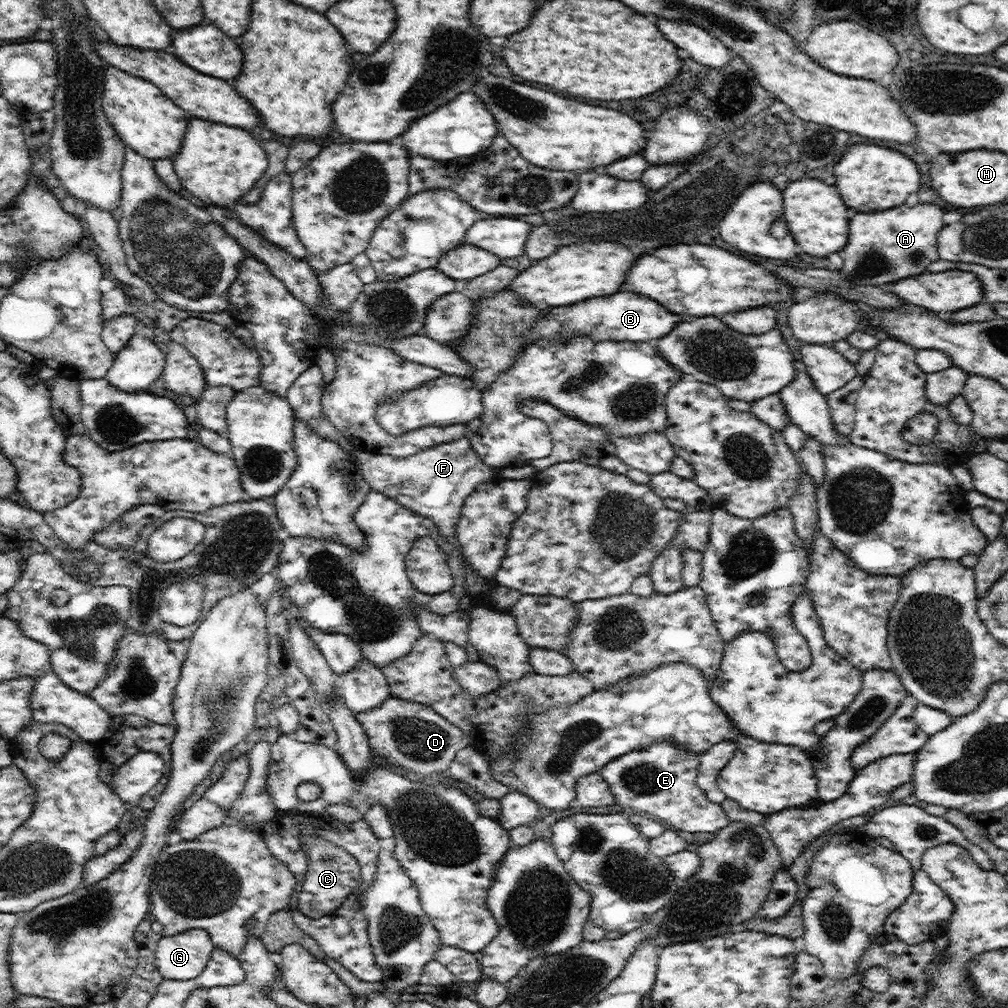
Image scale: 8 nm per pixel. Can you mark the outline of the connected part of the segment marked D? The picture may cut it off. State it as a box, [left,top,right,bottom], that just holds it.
[355,696,469,776]

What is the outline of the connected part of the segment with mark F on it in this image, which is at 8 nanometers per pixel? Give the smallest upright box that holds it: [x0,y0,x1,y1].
[354,436,495,553]

